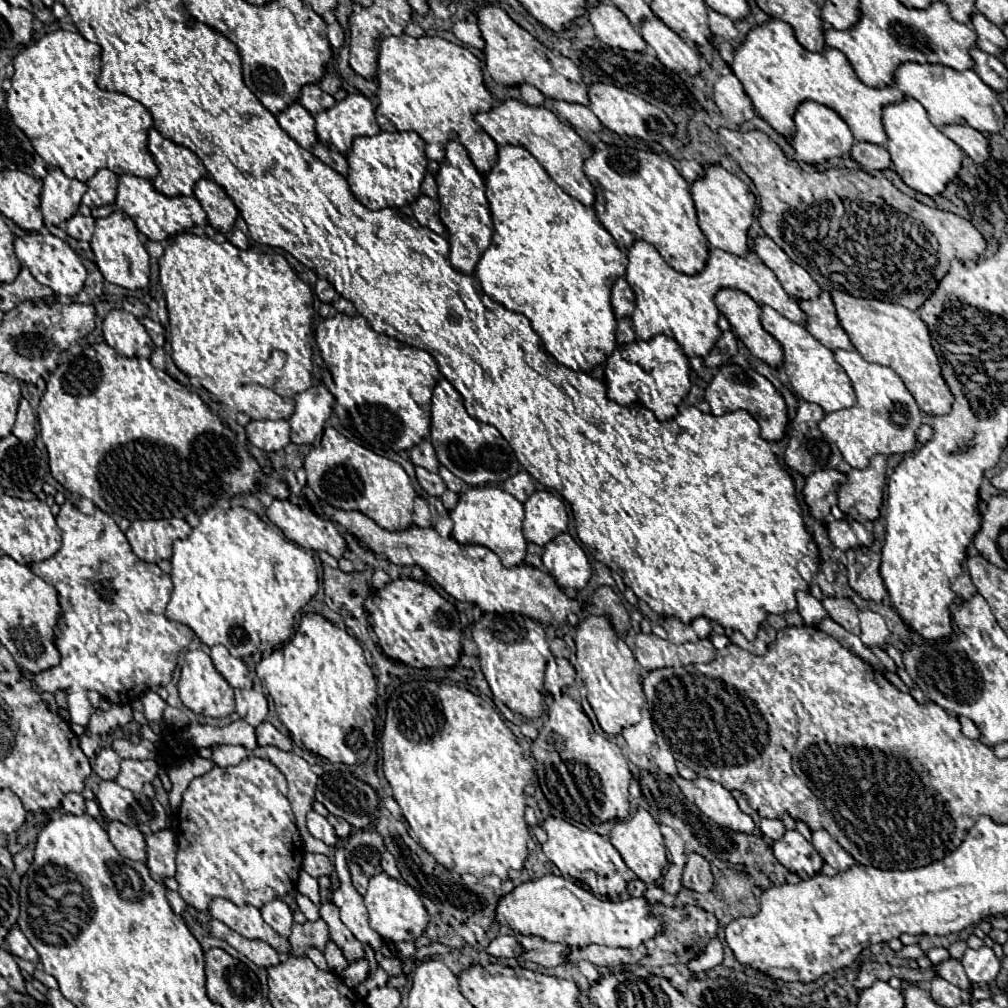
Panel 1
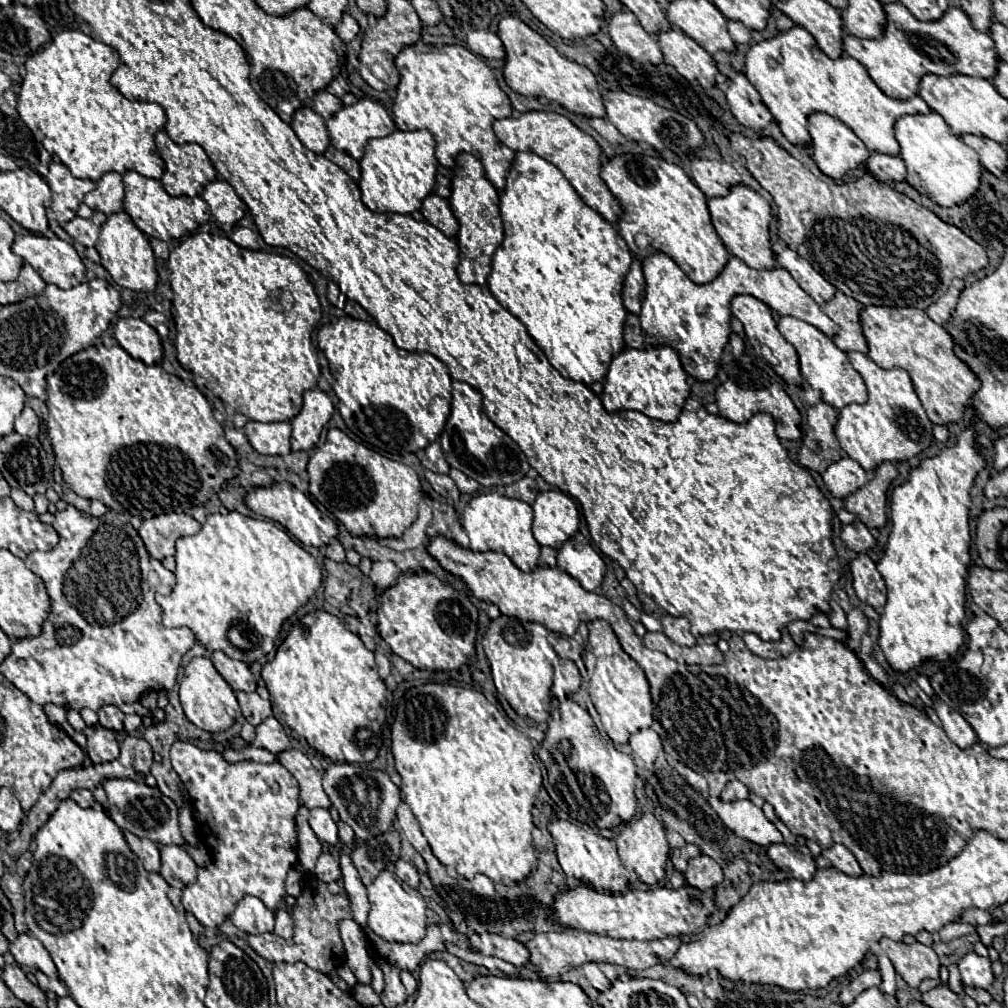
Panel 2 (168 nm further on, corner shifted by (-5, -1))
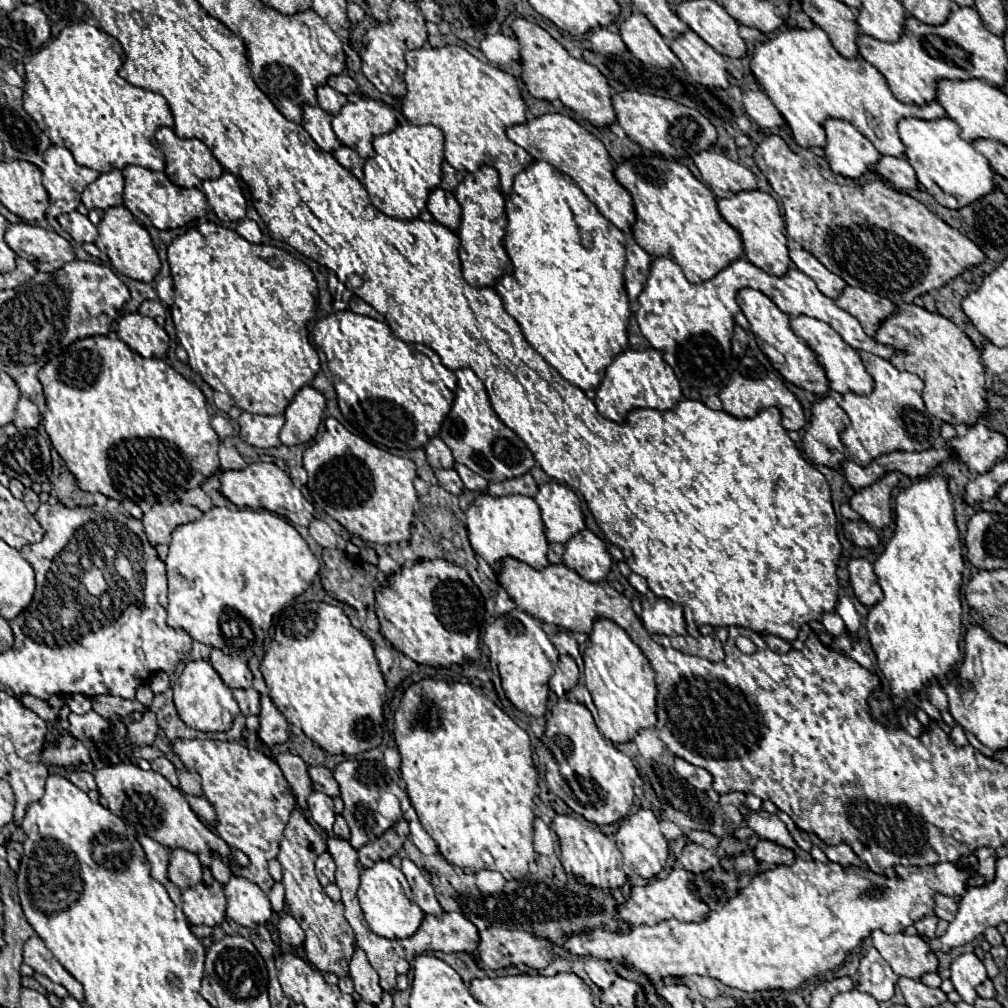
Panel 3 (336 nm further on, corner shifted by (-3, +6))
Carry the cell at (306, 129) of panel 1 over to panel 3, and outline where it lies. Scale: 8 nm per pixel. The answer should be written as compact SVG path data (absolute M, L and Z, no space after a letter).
M304 106L302 126L324 152L334 152L342 146L330 126L330 114L324 112L320 106Z

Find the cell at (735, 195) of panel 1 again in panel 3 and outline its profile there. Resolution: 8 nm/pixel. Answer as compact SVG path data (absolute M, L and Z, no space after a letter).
M760 190L738 192L728 200L718 200L718 210L724 216L724 220L740 232L744 254L754 266L774 276L784 276L788 272L792 260L788 256L788 238L784 234L786 228L780 216L780 208L770 194L760 192Z

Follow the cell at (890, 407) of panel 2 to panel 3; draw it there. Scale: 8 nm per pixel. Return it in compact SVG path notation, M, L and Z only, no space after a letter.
M860 350L862 362L868 374L874 378L876 386L870 396L858 396L854 392L846 392L842 398L836 398L840 408L848 414L850 426L840 434L842 444L848 450L848 458L856 464L870 464L876 456L890 454L896 450L904 452L922 452L936 446L940 440L940 422L928 414L922 402L924 382L910 372L902 372L894 368L888 360L874 356L870 352Z

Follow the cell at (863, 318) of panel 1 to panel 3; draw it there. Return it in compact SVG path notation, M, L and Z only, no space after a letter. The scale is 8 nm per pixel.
M898 304L896 314L878 328L876 340L904 352L892 356L890 362L898 370L916 374L924 382L922 398L932 416L952 426L974 426L978 418L986 414L986 372L980 362L980 350L954 322L916 304Z

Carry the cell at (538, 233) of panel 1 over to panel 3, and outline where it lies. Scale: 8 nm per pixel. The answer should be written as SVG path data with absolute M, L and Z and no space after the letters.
M536 160L532 166L528 166L526 170L522 170L516 178L514 178L514 192L512 196L508 196L506 200L506 216L508 216L508 226L506 226L506 238L504 238L504 246L506 246L506 252L512 260L512 272L510 274L504 274L498 284L496 284L496 292L502 296L504 300L504 308L506 312L518 322L524 338L528 340L528 344L550 364L554 366L570 384L578 386L580 390L596 390L600 386L600 380L604 378L604 372L608 368L608 364L628 348L628 332L626 332L626 326L628 326L628 320L630 320L630 302L628 302L628 294L626 294L626 288L624 288L624 264L626 264L626 250L624 250L624 244L622 244L622 232L616 230L600 212L598 208L586 198L586 194L576 186L576 182L556 170L554 166L550 166L548 162L540 162Z

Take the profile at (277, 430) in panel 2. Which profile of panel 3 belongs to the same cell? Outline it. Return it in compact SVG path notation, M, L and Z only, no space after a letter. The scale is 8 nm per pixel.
M242 412L238 418L240 440L256 448L276 448L280 446L280 428L284 426L282 416L258 416Z

